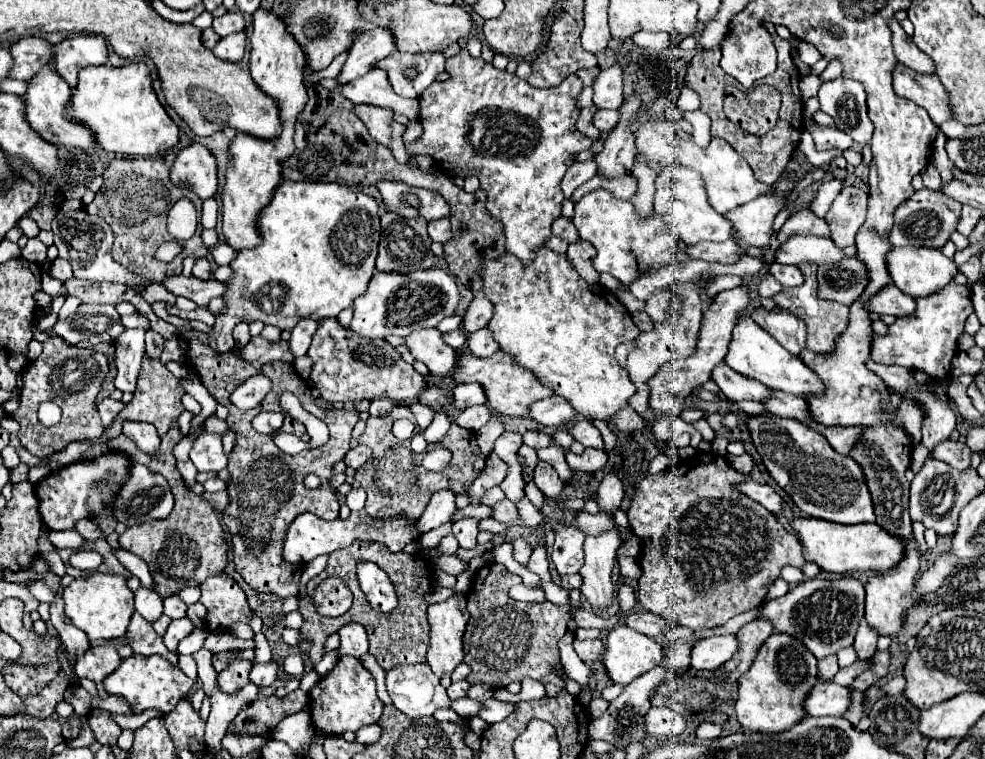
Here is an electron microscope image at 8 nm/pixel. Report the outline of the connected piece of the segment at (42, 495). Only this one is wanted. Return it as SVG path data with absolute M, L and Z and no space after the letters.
M111 450L93 462L73 462L67 464L41 482L35 484L35 494L39 500L39 514L49 530L75 530L75 524L83 518L95 518L103 510L113 510L113 498L117 490L125 484L131 470L129 454Z

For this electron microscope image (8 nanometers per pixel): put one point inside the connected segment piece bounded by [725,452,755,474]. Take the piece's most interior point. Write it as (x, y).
(744, 463)

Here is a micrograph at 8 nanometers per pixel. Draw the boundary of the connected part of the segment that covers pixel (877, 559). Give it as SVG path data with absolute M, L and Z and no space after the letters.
M797 518L793 520L793 528L803 544L805 560L819 564L825 572L831 574L851 574L857 570L883 572L897 566L897 562L901 562L901 556L905 556L905 540L889 534L887 530L881 530L881 526L875 522L843 526L819 518Z

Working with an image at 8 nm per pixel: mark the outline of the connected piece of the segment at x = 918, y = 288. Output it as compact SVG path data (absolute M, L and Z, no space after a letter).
M907 246L907 248L893 248L889 254L887 254L887 268L889 268L889 274L893 278L893 284L909 294L909 296L915 296L915 298L921 298L921 296L929 296L929 294L935 294L937 290L945 288L947 284L953 282L955 274L959 274L959 268L957 264L947 258L941 250L933 250L933 248L913 248L913 246Z

